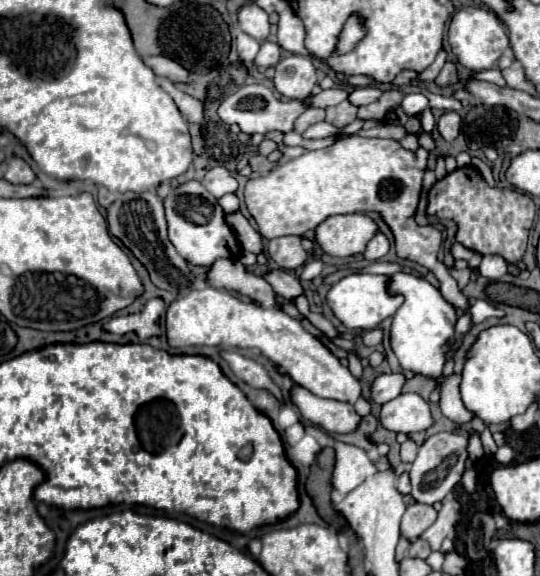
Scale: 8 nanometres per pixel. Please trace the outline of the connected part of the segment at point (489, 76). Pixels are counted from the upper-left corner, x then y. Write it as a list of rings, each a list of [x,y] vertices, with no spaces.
[[[489,68],[489,70],[481,70],[477,74],[471,74],[471,78],[477,78],[477,80],[485,80],[485,82],[493,82],[497,86],[505,86],[505,80],[499,72],[499,68]]]

